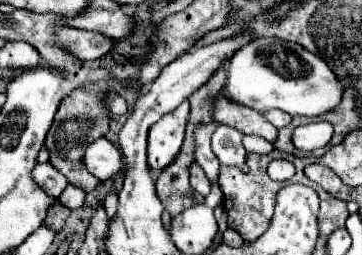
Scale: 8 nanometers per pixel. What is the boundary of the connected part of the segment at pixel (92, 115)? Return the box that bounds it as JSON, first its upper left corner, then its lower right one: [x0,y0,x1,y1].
[45,82,117,192]

